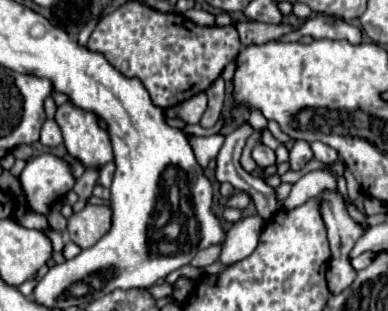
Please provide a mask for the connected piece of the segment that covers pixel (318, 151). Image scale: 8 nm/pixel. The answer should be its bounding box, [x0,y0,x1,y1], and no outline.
[312,142,338,164]

